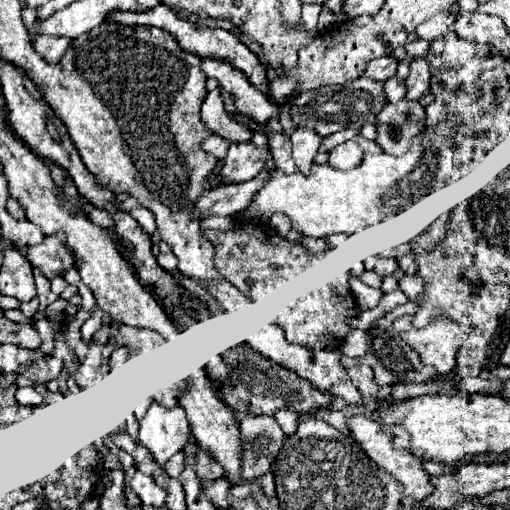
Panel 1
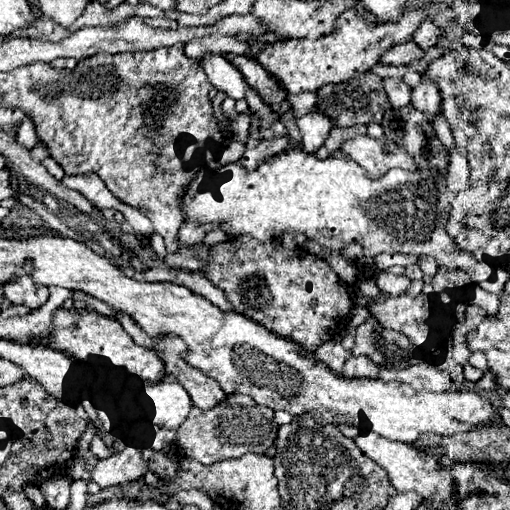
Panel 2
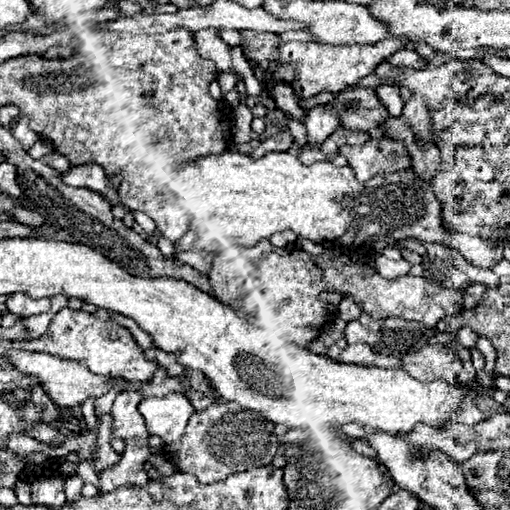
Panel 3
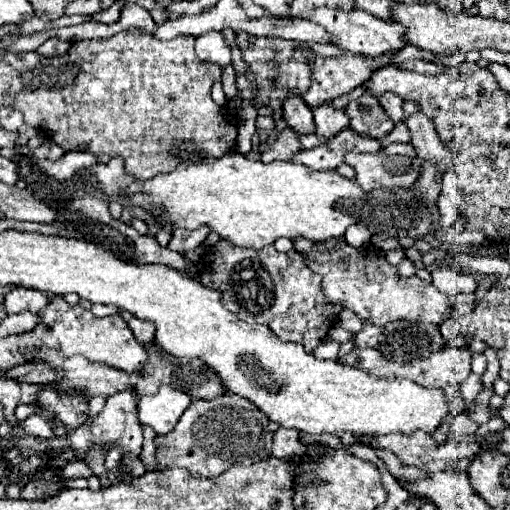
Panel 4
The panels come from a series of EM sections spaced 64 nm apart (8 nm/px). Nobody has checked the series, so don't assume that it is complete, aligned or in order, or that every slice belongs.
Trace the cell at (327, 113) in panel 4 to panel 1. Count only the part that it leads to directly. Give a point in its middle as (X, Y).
(305, 144)

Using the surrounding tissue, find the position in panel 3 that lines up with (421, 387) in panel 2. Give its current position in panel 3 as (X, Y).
(422, 376)

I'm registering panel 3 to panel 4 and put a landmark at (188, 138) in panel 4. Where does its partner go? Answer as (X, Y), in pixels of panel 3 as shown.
(184, 132)

